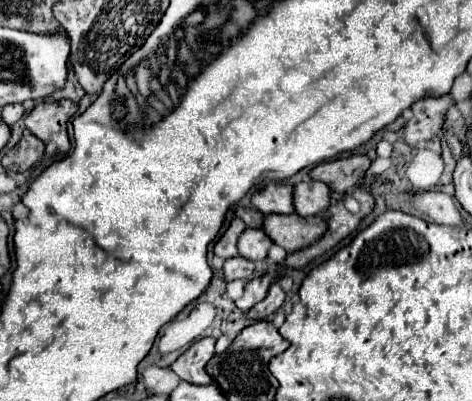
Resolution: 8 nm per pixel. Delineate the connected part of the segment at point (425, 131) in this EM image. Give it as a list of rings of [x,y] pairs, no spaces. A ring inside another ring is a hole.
[[[445,94],[441,98],[421,98],[417,100],[411,110],[413,118],[405,124],[405,142],[409,146],[417,146],[421,142],[427,142],[441,134],[445,124],[447,110],[455,104],[451,94]]]

